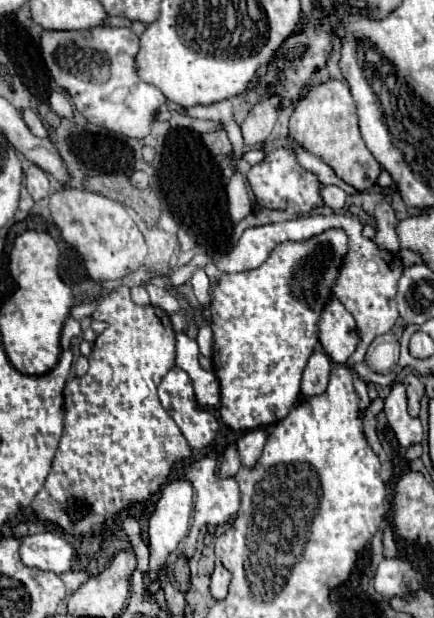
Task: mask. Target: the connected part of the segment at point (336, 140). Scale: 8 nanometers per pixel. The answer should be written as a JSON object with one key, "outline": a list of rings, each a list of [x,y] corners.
{"outline":[[[328,79],[324,83],[312,85],[292,111],[290,137],[300,141],[300,145],[304,145],[306,149],[312,149],[312,153],[316,153],[318,157],[324,157],[324,161],[328,161],[328,165],[336,169],[336,175],[348,181],[348,185],[360,191],[368,191],[376,187],[376,179],[382,167],[366,149],[360,137],[356,105],[352,101],[352,95],[346,83],[338,79]]]}

